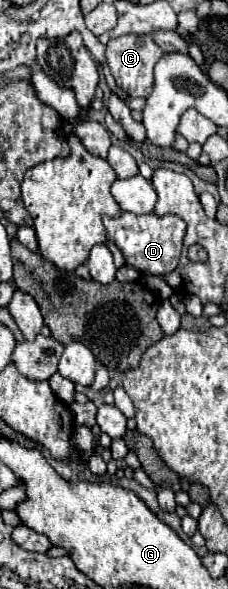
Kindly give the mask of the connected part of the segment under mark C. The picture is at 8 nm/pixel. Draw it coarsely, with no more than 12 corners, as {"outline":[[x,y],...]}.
{"outline":[[149,37],[107,43],[107,65],[129,97],[149,97],[163,49]]}

